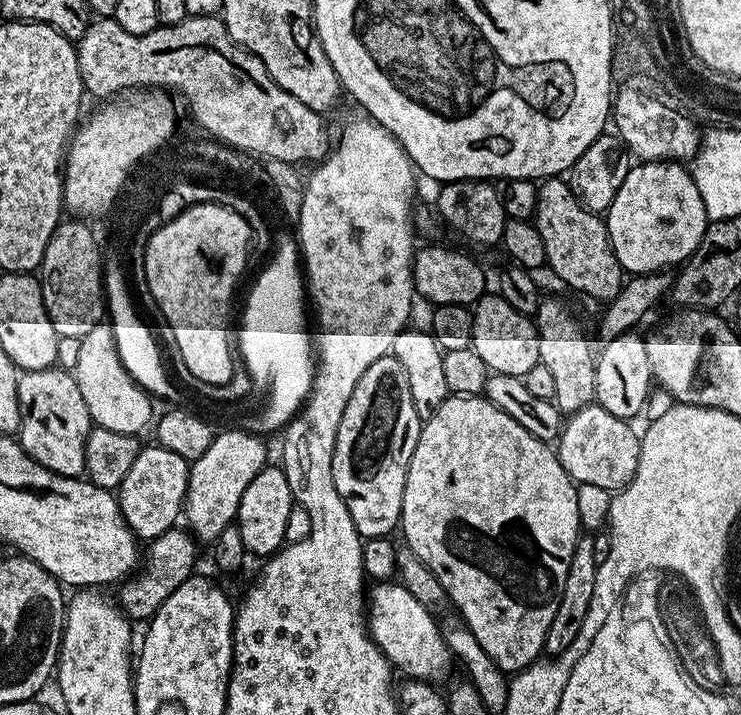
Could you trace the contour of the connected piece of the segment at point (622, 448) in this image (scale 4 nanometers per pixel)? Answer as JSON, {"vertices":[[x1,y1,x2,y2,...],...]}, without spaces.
{"vertices":[[595,402,587,404,582,414,572,414,563,421,558,437,558,455,560,464,572,477,577,485,590,483,600,486,604,490,615,494,634,478,638,470,638,456,640,454,640,436,632,429,633,425,622,418,614,418,610,410,606,410]]}

